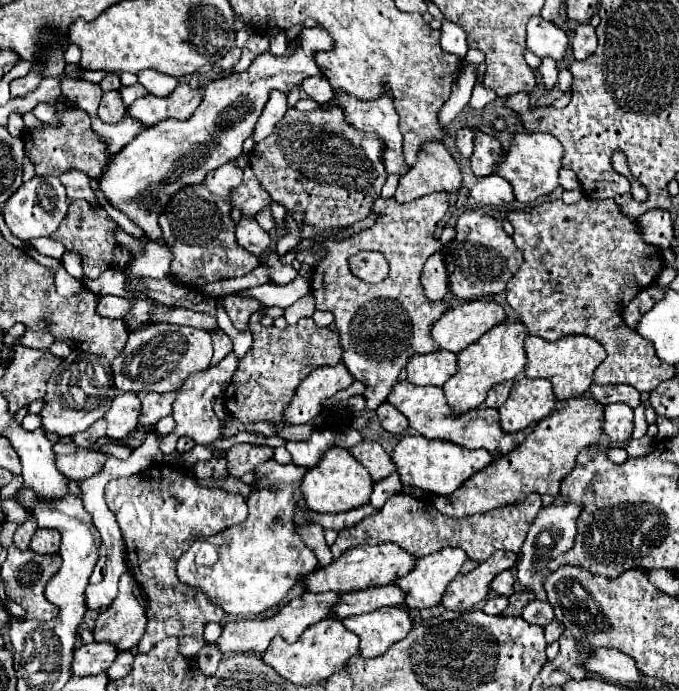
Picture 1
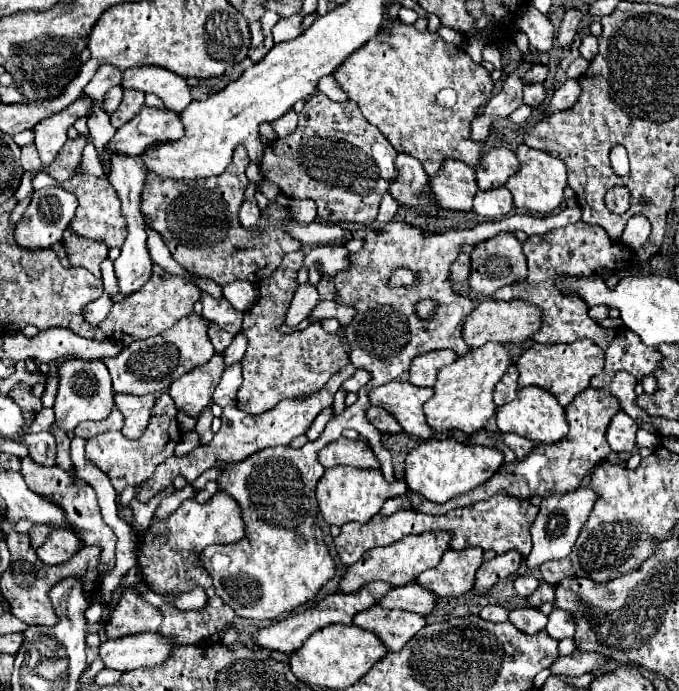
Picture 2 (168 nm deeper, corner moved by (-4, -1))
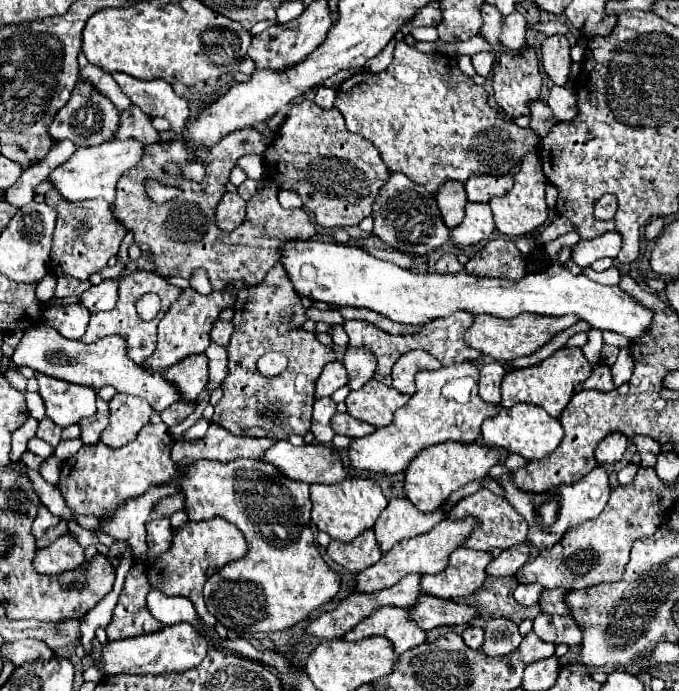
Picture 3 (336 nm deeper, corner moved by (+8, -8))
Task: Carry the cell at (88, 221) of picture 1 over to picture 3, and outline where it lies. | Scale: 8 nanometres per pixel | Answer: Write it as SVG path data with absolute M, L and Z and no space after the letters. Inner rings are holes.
M60 276L56 278L56 290L54 290L54 296L56 298L66 298L66 296L78 296L82 294L84 290L90 288L90 282L82 282L82 280L76 280L72 276Z

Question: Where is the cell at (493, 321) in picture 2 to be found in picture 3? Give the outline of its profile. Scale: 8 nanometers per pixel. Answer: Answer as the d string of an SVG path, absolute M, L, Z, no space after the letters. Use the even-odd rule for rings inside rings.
M488 314L476 316L474 324L470 326L470 330L466 332L464 340L468 342L470 348L480 350L484 356L490 356L498 362L510 362L514 358L520 356L530 356L534 354L538 348L542 348L544 344L548 344L558 332L570 328L572 324L576 324L580 318L576 318L574 314L568 316L558 316L558 318L548 318L548 316L536 316L536 314L520 314L512 320L502 320L502 318L494 318Z

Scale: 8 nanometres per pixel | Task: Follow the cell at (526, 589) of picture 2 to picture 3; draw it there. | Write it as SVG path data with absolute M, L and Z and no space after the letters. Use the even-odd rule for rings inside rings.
M520 584L516 588L516 592L514 592L514 598L522 606L534 606L534 604L538 604L542 592L544 592L542 586L536 586L536 584Z

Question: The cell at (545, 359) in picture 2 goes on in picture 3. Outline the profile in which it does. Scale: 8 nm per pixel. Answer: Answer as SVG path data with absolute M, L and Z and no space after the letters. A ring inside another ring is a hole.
M562 348L558 352L554 352L550 358L542 360L538 366L530 366L530 368L520 368L520 370L510 370L504 376L502 382L502 408L512 408L514 404L534 404L534 406L542 406L550 416L560 416L562 410L568 406L572 394L574 394L574 386L578 382L584 382L584 378L588 378L592 374L592 364L584 358L580 348Z

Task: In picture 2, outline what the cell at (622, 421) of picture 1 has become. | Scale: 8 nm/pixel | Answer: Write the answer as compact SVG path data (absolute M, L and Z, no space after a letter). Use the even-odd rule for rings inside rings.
M618 411L610 425L608 425L608 431L606 431L606 441L610 445L610 449L614 453L622 453L622 451L632 451L636 441L634 441L634 435L638 431L638 425L636 421L630 419L630 415L626 415L624 411Z

